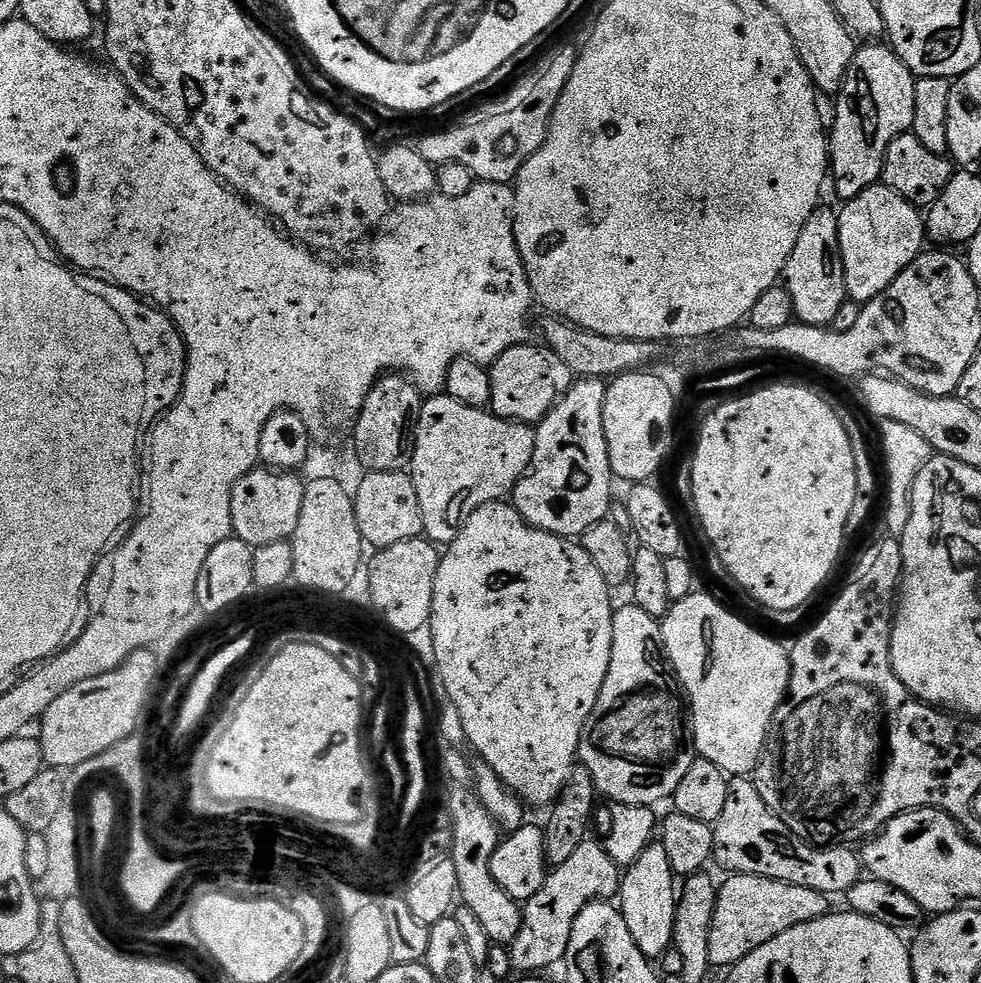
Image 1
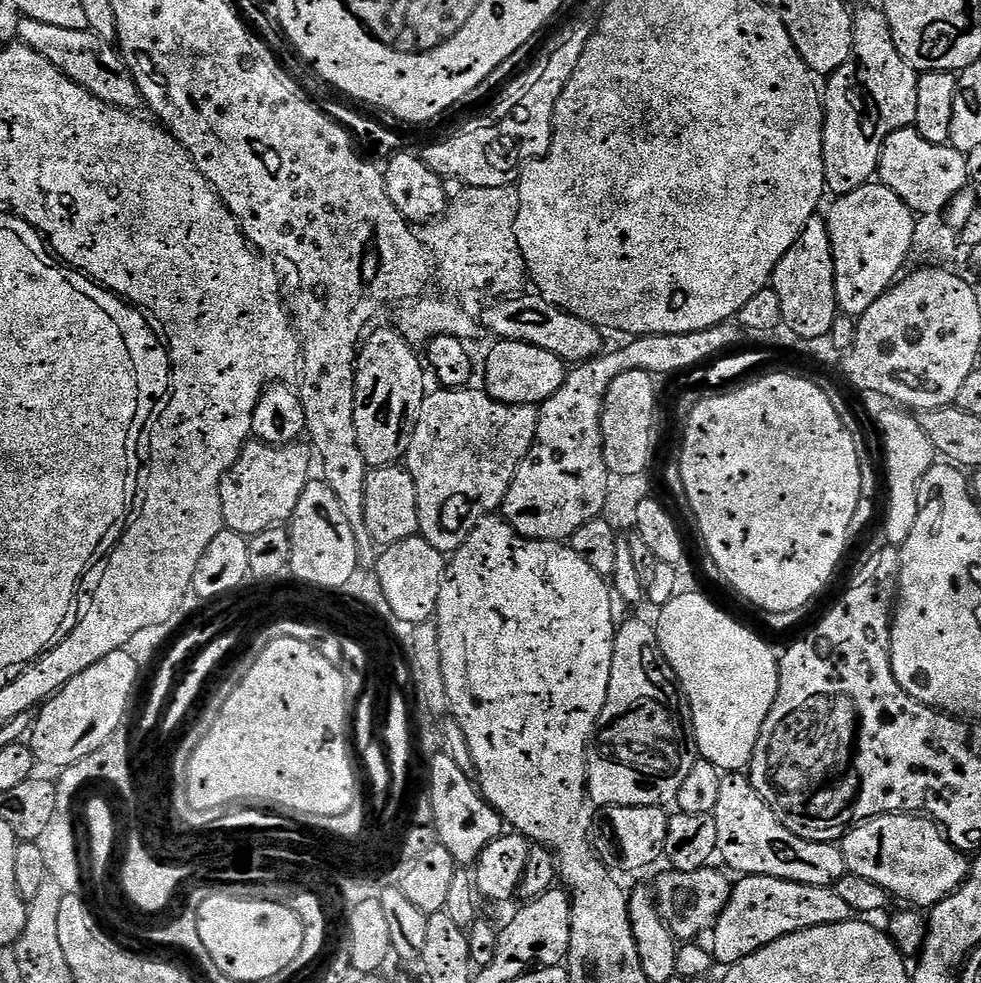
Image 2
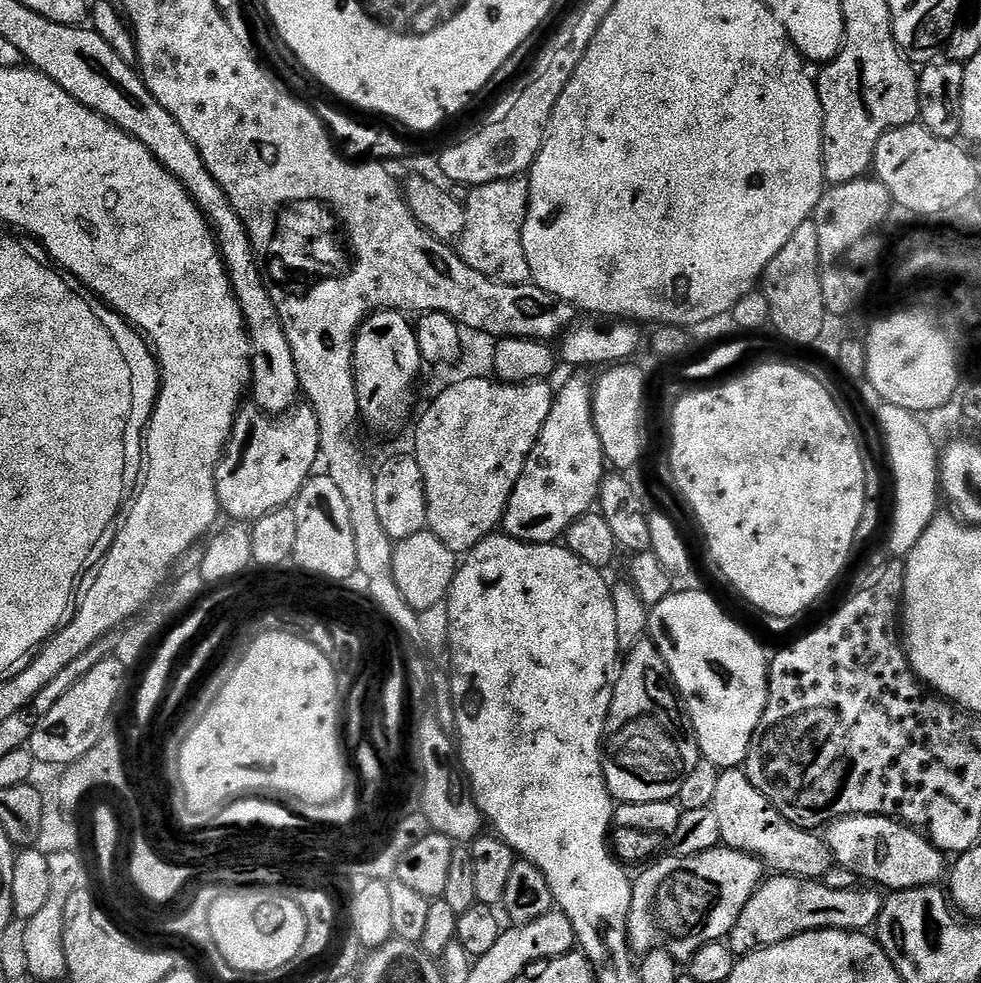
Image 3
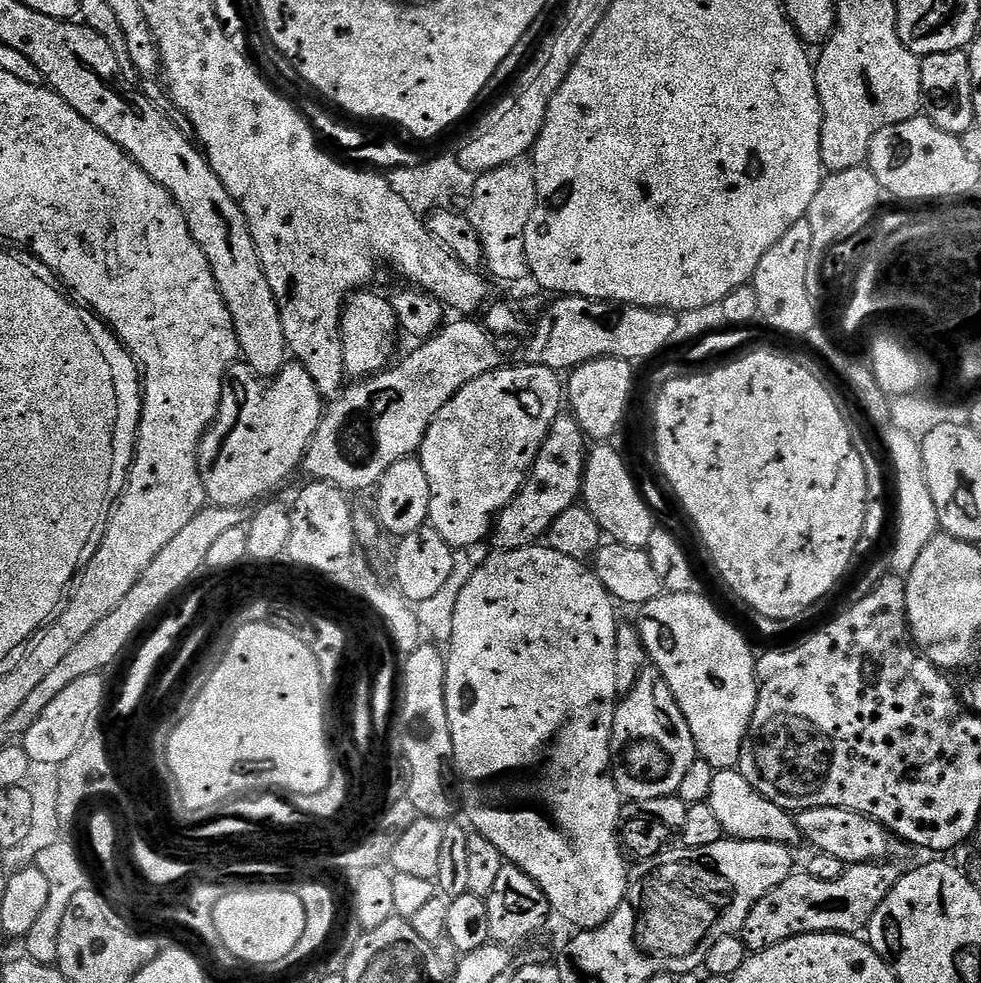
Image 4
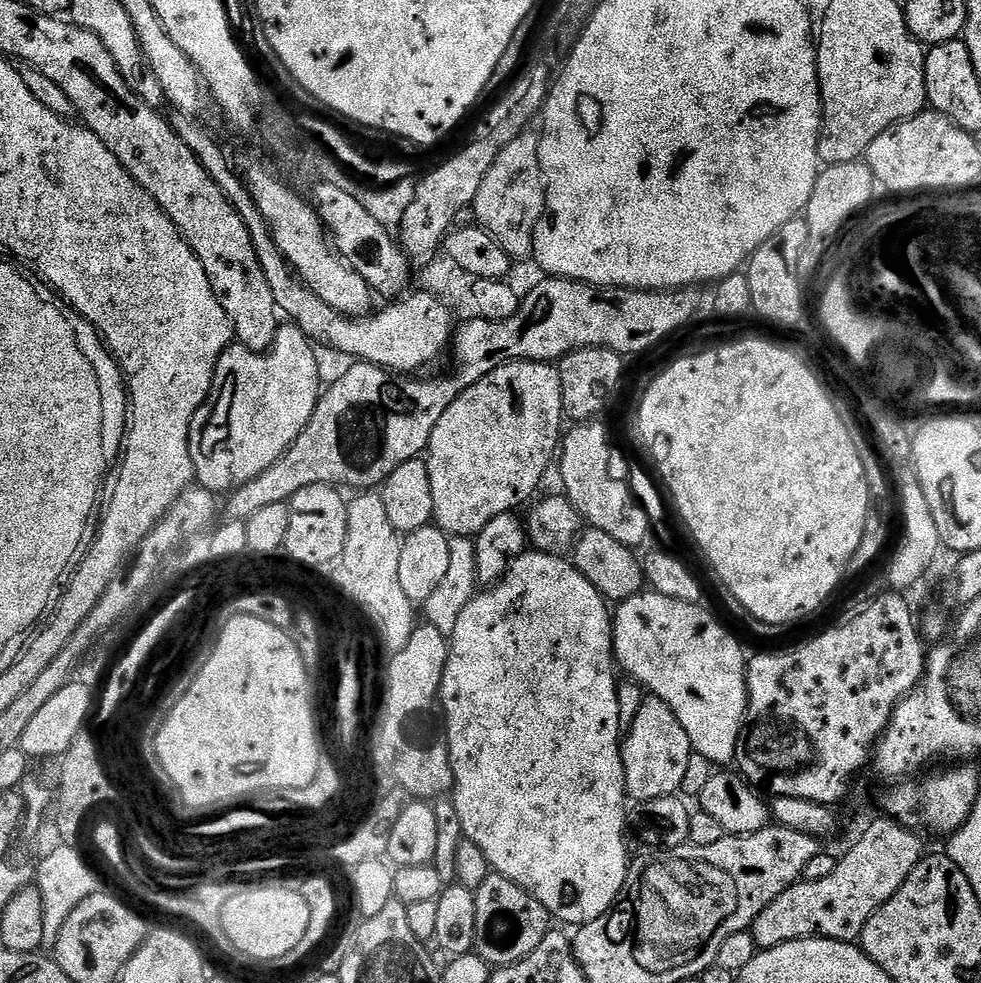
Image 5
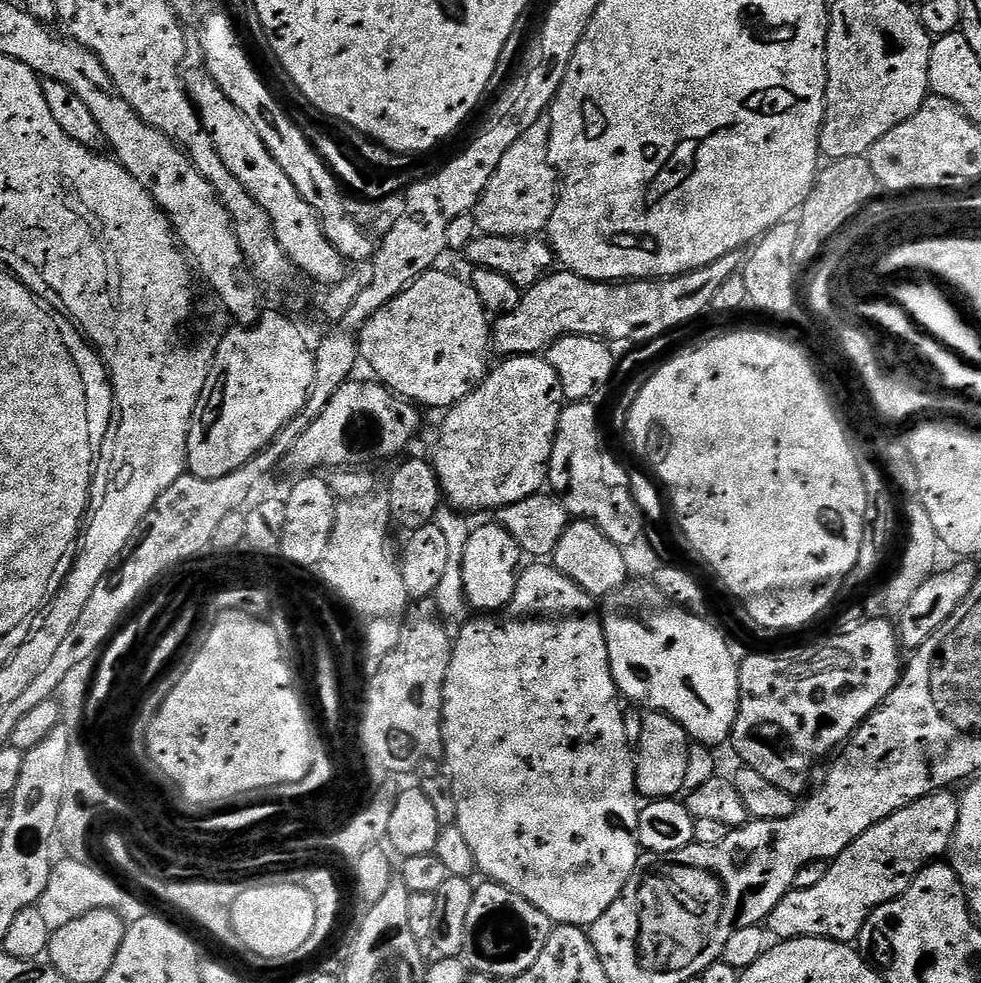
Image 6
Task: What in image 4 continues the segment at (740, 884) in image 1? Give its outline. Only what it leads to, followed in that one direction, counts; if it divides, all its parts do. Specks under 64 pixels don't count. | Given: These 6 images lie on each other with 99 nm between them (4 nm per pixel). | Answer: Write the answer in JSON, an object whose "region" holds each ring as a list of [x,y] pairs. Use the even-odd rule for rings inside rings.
{"region":[[[892,862],[853,864],[845,867],[842,878],[834,882],[822,882],[807,874],[793,874],[752,907],[738,936],[747,951],[753,953],[770,950],[770,946],[778,946],[795,936],[815,932],[863,933],[874,910],[882,906],[886,894],[894,890],[901,875],[901,869],[896,869]]]}

